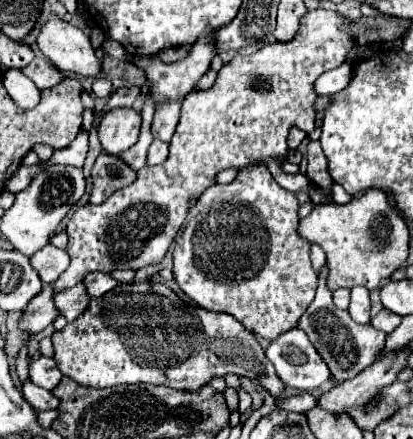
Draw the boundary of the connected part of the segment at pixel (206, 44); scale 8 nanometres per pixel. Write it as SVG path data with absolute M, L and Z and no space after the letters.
M201 34L201 38L193 44L189 56L179 60L179 62L173 62L173 64L165 64L157 56L133 58L133 64L137 64L147 74L147 78L151 82L151 96L155 98L157 104L163 102L163 100L183 100L193 90L197 80L211 68L211 60L217 54L213 50L213 38L215 38L215 34Z

